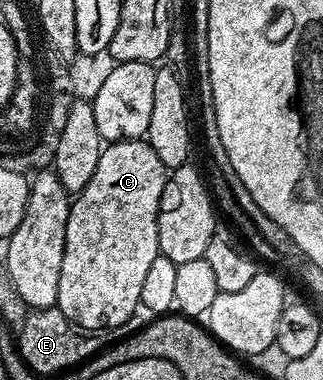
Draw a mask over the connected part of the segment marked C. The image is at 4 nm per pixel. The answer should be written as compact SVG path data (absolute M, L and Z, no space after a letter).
M135 139L132 141L116 141L107 144L100 155L100 163L96 163L96 171L92 179L88 179L88 187L84 187L70 202L70 214L68 215L68 227L66 228L66 238L64 239L64 263L60 267L60 279L62 285L58 288L57 308L71 325L82 331L115 331L121 330L122 324L134 314L136 307L142 304L140 291L144 288L144 278L152 267L152 259L160 256L158 251L158 208L160 207L160 195L166 186L168 170L164 163L160 163L160 155L152 151L150 142L145 139Z

